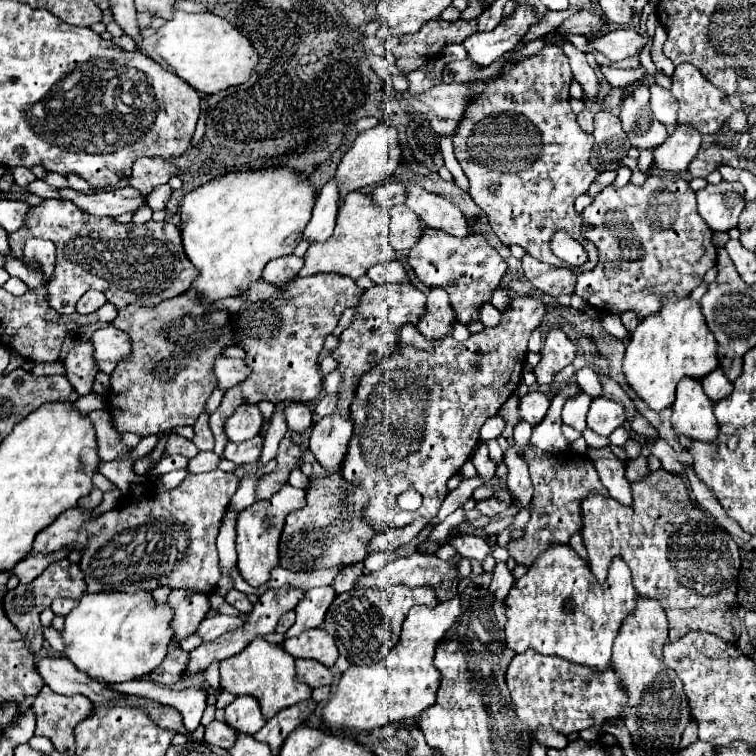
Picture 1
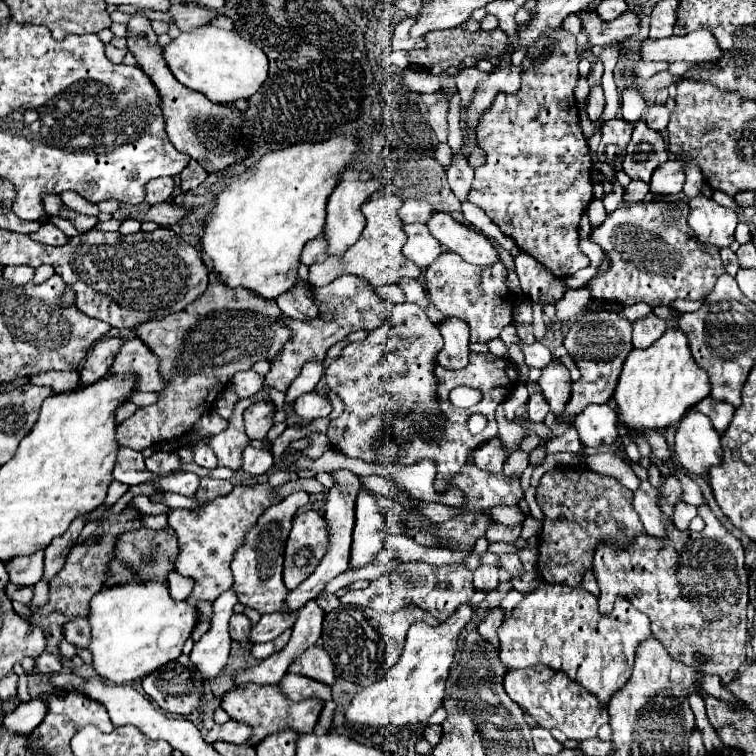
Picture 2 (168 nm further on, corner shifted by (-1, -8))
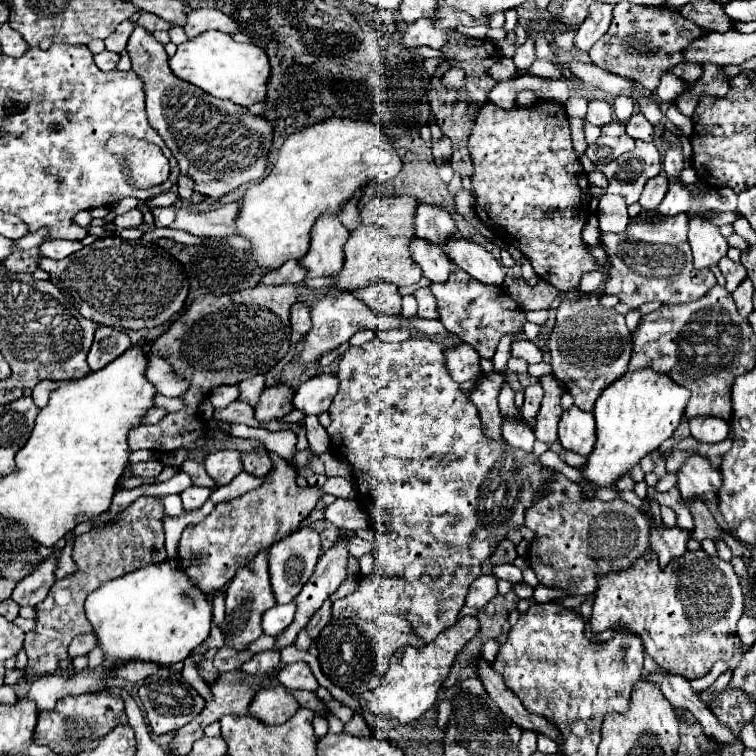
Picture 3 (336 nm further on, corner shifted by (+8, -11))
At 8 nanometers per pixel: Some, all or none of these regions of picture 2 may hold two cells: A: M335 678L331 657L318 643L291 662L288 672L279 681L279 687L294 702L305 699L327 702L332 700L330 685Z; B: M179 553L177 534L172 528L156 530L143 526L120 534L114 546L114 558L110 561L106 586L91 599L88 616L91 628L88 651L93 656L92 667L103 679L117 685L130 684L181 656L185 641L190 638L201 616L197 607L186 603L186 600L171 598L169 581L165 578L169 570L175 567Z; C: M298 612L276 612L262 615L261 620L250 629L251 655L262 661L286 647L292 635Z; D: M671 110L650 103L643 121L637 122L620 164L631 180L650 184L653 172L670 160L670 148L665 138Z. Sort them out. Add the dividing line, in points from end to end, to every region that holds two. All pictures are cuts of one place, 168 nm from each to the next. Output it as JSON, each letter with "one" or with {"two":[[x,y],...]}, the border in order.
{"A":{"two":[[288,672],[303,674],[329,686]]},"B":{"two":[[164,579],[152,578],[141,581],[127,579],[123,583],[105,587]]},"C":{"two":[[291,630],[285,629],[271,640],[255,642],[253,644]]},"D":{"two":[[642,121],[652,130],[657,130],[664,134]]}}

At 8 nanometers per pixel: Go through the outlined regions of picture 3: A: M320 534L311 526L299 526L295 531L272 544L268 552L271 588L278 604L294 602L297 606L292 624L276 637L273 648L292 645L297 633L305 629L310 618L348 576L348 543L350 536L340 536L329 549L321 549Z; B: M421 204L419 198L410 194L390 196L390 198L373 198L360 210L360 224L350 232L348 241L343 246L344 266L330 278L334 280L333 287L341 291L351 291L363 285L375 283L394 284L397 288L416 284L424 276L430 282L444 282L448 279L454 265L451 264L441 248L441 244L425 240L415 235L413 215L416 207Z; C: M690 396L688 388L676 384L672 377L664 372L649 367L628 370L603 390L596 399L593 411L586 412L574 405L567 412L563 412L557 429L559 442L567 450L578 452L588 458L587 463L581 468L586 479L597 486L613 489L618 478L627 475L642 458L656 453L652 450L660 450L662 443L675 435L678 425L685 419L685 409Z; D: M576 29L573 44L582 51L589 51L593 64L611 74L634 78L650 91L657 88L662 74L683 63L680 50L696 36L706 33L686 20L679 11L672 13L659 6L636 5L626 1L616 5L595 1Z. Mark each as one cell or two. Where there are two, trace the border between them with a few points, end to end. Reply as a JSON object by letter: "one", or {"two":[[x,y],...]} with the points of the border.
{"A":{"two":[[322,550],[314,569],[301,587],[301,590],[293,598],[293,601]]},"B":{"two":[[414,234],[408,244],[408,249],[411,259],[419,267],[423,275]]},"C":{"two":[[593,411],[595,443],[587,457]]},"D":{"two":[[614,5],[609,26],[589,48],[589,51]]}}

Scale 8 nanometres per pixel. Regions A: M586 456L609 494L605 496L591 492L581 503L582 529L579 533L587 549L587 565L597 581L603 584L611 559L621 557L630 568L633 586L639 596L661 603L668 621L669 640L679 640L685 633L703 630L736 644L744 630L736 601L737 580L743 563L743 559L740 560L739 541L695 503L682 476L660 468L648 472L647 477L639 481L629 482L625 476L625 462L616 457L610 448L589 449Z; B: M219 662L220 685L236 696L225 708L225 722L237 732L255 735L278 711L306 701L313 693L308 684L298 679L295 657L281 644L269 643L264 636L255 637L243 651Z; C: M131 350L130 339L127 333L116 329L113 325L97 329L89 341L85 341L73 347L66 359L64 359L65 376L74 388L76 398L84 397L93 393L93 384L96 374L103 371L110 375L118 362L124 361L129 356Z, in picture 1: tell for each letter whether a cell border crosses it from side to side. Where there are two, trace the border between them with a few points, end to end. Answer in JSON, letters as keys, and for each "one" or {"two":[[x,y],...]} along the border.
{"A":{"two":[[630,482],[629,489],[632,499],[629,504],[622,504],[612,496],[608,496]]},"B":{"two":[[236,696],[239,694],[251,694],[257,700],[260,710],[266,719]]},"C":{"two":[[89,340],[93,361],[99,370]]}}

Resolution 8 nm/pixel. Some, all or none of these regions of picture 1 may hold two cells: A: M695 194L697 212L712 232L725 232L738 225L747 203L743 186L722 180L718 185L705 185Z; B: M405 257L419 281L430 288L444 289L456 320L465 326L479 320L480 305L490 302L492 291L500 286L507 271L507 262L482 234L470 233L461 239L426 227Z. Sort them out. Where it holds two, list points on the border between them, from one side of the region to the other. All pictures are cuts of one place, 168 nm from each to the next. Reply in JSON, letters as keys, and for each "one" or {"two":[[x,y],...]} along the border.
{"A":"one","B":"one"}

